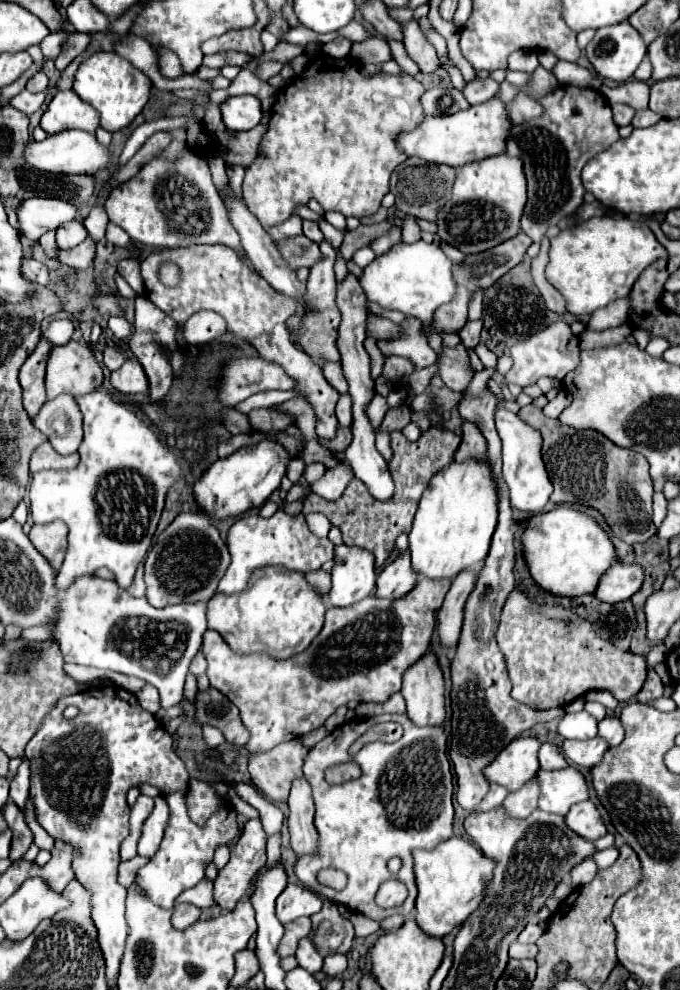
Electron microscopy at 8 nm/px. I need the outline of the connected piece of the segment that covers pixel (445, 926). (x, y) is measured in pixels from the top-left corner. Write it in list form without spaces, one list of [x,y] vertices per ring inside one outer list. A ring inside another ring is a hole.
[[[454,836],[434,850],[414,850],[414,872],[416,872],[416,884],[418,884],[418,898],[416,898],[416,922],[418,926],[430,934],[430,936],[446,936],[452,928],[460,926],[482,902],[486,884],[492,880],[496,862],[492,858],[486,858],[482,850],[472,846],[470,842]]]

